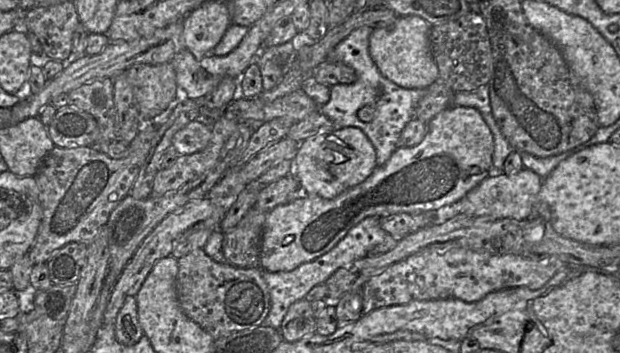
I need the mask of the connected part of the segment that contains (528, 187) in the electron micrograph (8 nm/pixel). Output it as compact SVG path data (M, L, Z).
M524 168L515 174L489 175L477 186L469 191L460 203L460 212L472 217L489 216L495 219L514 218L524 220L530 217L542 218L550 223L550 209L539 201L538 194L541 190L543 178L533 170Z

